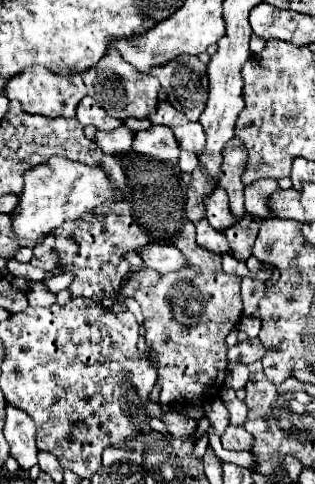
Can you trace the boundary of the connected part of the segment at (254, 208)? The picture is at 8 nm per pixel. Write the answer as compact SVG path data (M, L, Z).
M261 180L245 186L245 210L257 218L269 218L269 212L265 210L265 198L277 188L279 186L275 180Z

